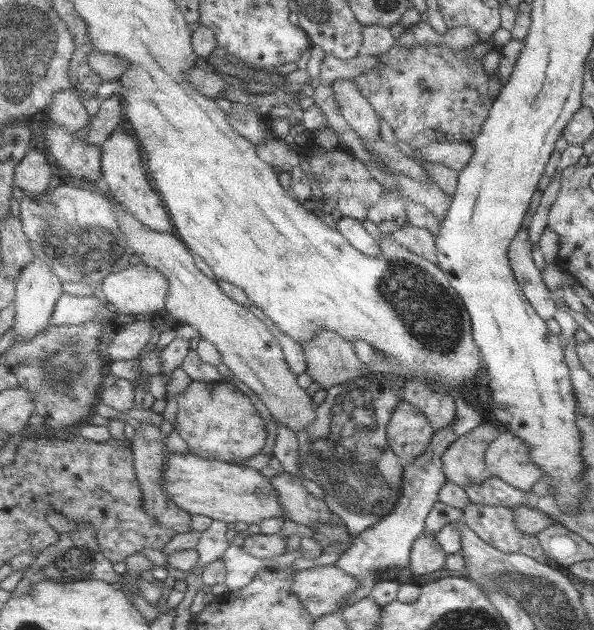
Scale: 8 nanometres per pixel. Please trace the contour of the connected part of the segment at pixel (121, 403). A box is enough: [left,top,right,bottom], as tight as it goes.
[100,373,136,411]

